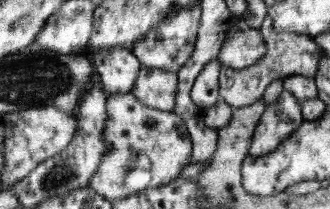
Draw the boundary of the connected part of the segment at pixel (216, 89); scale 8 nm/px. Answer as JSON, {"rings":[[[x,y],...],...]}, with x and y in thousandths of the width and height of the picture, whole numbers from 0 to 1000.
{"rings":[[[664,282],[633,292],[627,321],[609,335],[582,416],[582,478],[615,522],[652,512],[667,464],[667,321]]]}

